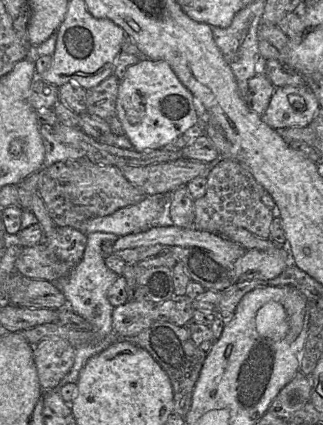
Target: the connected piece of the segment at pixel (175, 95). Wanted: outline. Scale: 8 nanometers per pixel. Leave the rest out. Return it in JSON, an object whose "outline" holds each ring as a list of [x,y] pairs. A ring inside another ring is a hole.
{"outline":[[[142,57],[139,62],[128,67],[120,80],[116,115],[134,149],[160,149],[174,142],[198,122],[193,98],[167,61]]]}

